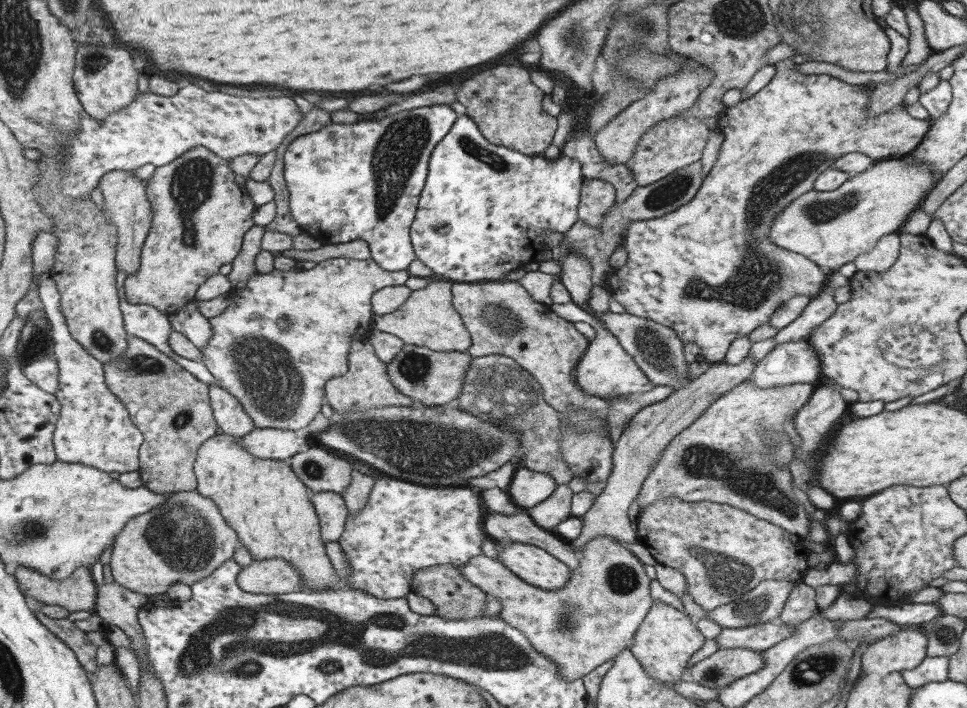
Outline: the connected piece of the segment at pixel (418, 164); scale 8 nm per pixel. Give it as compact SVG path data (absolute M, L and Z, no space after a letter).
M446 104L425 105L421 108L412 108L411 110L403 110L396 112L393 116L381 118L379 124L377 122L357 122L357 124L329 124L326 127L311 133L301 134L287 144L283 150L283 180L285 181L285 188L287 189L288 207L293 217L293 220L301 227L303 233L308 234L314 239L319 240L322 244L330 243L346 243L354 240L362 240L368 244L370 250L370 257L379 265L379 268L387 272L395 272L406 270L409 263L413 261L416 256L409 242L409 227L414 219L418 198L423 188L426 174L428 160L433 150L433 147L447 134L451 128L453 121L458 116Z

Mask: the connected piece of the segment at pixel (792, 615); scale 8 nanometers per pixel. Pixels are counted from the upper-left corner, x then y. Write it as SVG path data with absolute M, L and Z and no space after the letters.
M799 582L788 592L776 620L796 627L800 622L815 615L818 609L814 599L814 588Z

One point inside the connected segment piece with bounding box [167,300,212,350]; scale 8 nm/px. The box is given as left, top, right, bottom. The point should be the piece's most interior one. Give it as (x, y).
(187, 320)

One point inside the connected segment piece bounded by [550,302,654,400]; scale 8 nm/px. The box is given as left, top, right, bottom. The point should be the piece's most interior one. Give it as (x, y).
(604, 370)

